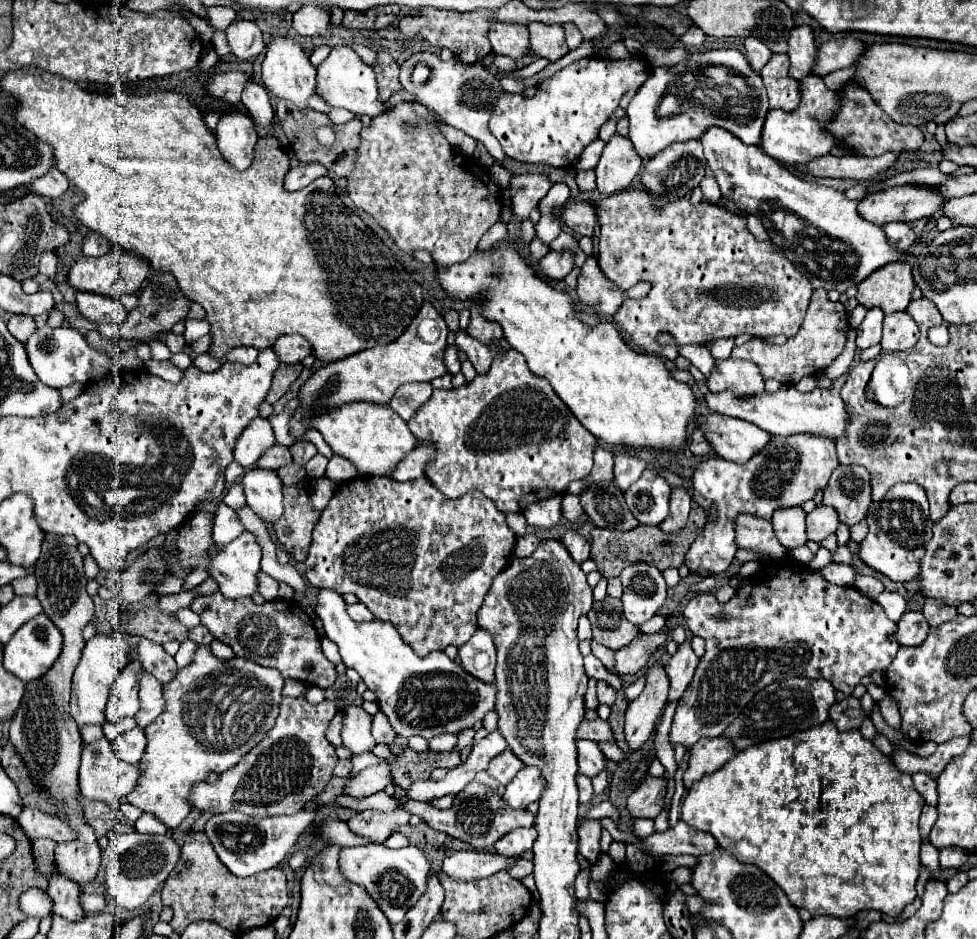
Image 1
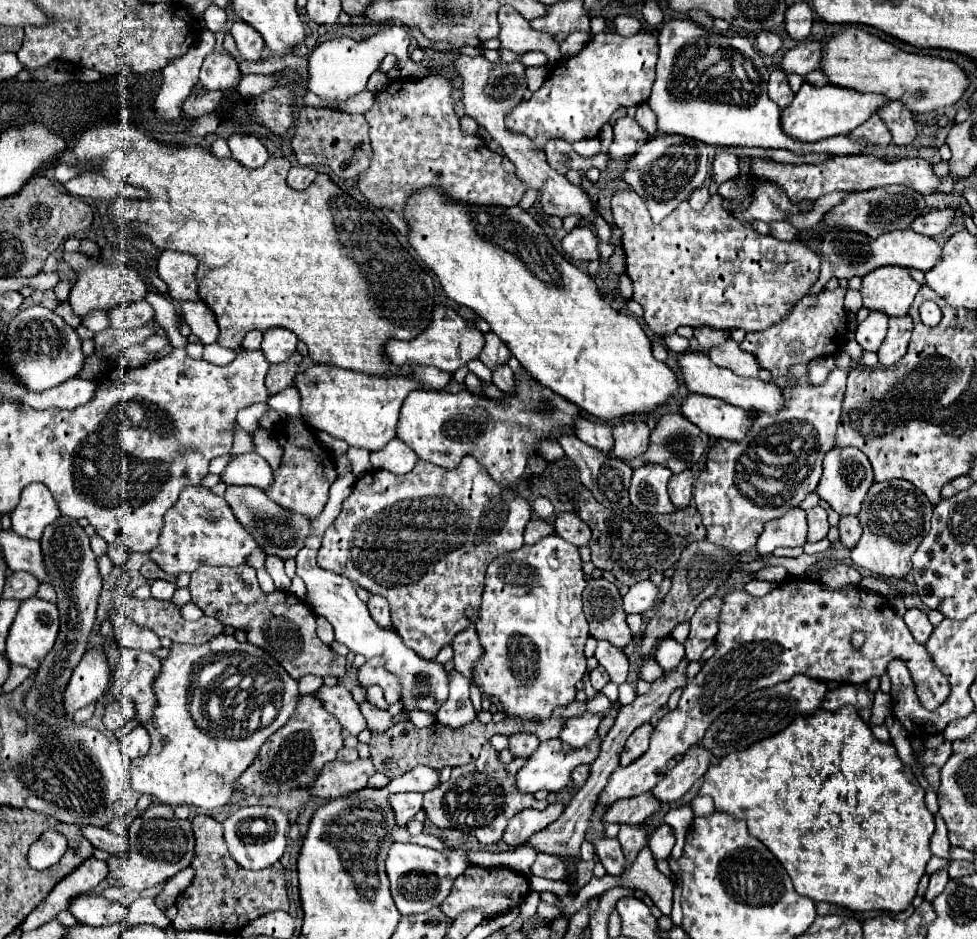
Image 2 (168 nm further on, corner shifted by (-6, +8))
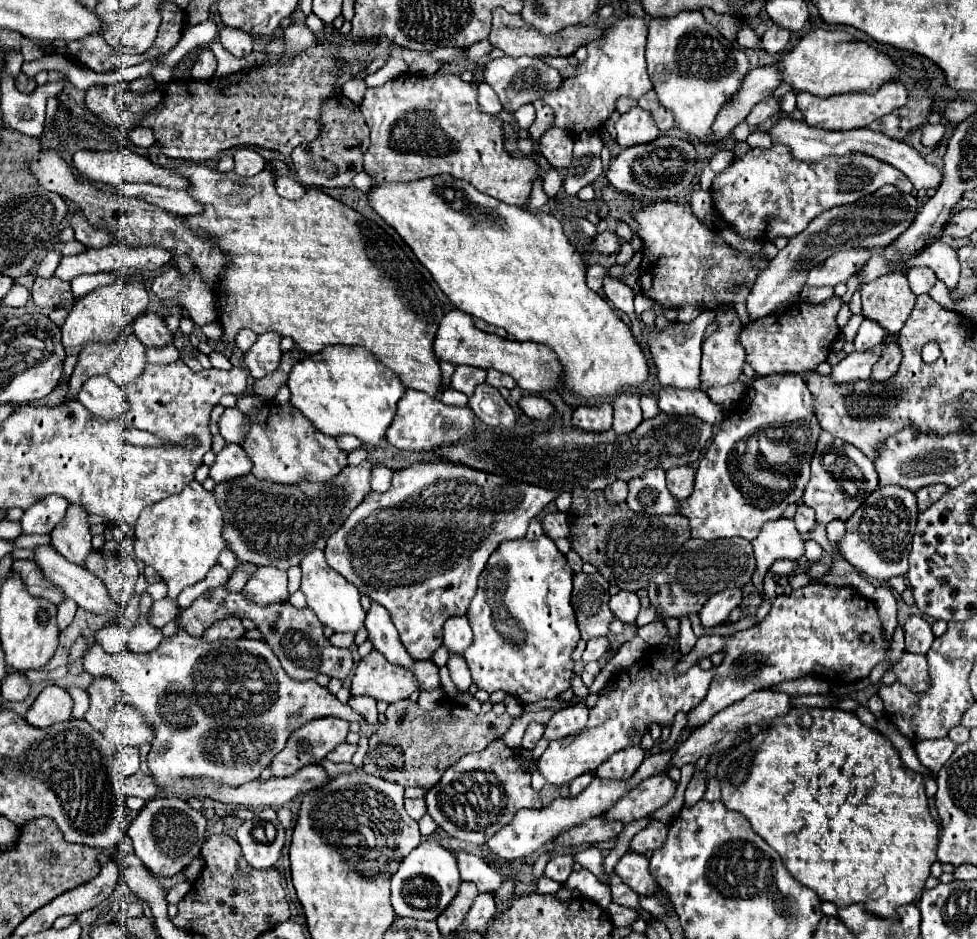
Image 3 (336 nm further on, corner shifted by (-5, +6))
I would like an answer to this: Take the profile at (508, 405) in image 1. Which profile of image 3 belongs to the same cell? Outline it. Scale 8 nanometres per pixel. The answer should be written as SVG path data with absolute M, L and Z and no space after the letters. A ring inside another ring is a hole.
M406 390L406 396L398 402L396 416L386 430L386 442L410 450L410 452L430 452L432 446L444 444L444 442L456 442L474 432L474 412L470 408L458 408L458 406L446 406L436 396L428 396L420 390Z

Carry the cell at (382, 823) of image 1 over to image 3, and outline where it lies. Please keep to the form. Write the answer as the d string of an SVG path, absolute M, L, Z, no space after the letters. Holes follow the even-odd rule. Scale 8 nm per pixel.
M406 798L404 802L406 802L406 812L414 820L420 820L426 814L426 802L424 802L424 798Z

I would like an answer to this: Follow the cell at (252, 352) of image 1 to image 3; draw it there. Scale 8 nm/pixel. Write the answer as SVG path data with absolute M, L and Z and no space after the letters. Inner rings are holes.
M244 328L242 332L238 332L238 336L236 336L234 342L236 342L236 346L238 346L242 352L246 352L246 350L256 342L256 338L258 338L258 336L256 336L254 332L250 332L248 328Z

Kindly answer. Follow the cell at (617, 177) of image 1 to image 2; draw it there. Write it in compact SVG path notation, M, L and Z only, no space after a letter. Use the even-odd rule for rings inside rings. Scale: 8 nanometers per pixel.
M623 116L613 126L613 142L609 146L609 158L615 162L629 160L639 146L649 140L649 134L629 116Z

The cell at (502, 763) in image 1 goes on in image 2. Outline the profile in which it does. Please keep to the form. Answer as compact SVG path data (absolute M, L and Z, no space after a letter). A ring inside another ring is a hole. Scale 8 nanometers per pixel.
M517 732L509 736L509 752L513 754L513 758L527 758L535 748L539 746L539 738L535 734L527 734L527 732Z

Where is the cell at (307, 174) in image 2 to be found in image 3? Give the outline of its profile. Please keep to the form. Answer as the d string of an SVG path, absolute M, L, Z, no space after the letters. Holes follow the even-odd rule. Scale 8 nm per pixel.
M282 176L282 178L276 180L276 192L278 192L282 198L298 200L298 198L304 196L306 188L304 188L298 180L294 180L294 178L290 178L290 176Z

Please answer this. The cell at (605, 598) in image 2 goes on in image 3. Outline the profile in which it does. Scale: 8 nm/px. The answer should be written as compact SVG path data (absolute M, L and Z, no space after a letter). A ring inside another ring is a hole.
M574 574L572 588L572 608L578 620L582 640L608 634L608 624L614 620L614 614L608 608L608 582L602 574Z

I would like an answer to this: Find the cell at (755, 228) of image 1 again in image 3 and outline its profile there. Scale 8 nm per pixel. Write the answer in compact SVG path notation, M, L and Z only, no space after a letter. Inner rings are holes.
M882 186L878 192L864 196L854 204L822 212L822 216L814 218L804 232L790 240L786 248L778 250L768 268L758 274L758 280L754 282L754 288L750 288L750 294L746 298L746 312L750 316L750 322L760 320L798 298L802 292L802 284L806 284L806 272L810 272L810 268L818 266L832 254L852 248L886 248L910 226L916 212L916 198L900 192L894 186Z

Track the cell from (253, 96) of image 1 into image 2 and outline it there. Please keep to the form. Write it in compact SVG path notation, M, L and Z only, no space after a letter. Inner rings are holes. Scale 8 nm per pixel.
M237 20L233 26L231 26L231 34L237 42L237 50L239 50L239 56L247 62L257 62L261 58L261 52L265 48L265 42L263 38L259 36L259 32L243 22L243 20Z

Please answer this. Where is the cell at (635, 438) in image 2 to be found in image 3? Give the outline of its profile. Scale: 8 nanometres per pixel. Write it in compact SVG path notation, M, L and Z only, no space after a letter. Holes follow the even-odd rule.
M624 392L614 398L614 424L616 432L632 432L642 422L642 410L634 392Z

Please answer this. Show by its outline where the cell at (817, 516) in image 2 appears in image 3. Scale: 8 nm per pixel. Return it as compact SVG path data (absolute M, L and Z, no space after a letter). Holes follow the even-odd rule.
M798 504L798 508L796 508L796 516L794 516L794 522L796 522L796 528L798 528L800 534L812 530L812 526L816 524L816 520L814 520L814 510L808 508L808 506L804 506L804 504Z

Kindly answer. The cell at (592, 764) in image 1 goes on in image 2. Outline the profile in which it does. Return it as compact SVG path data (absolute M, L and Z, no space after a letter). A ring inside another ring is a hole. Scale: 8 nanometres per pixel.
M585 712L583 716L577 716L577 718L569 718L565 722L559 738L563 742L567 742L571 748L579 750L579 748L587 746L595 738L599 722L601 722L601 716L591 714L591 712Z

